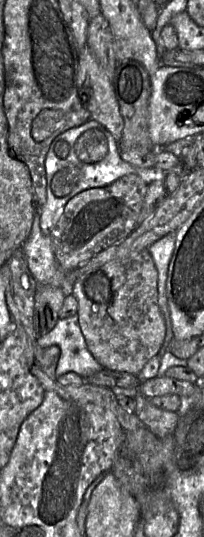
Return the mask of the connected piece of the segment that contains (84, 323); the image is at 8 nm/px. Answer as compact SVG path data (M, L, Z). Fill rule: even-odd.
M148 249L79 274L72 284L72 293L78 301L79 325L91 355L105 369L137 376L161 349L166 334L158 303L157 270Z

